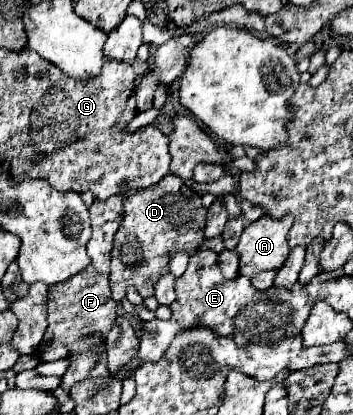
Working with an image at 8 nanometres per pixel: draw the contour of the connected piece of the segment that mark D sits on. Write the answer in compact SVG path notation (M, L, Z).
M167 173L157 185L153 185L153 189L141 189L137 193L129 193L125 197L125 217L121 221L121 227L115 233L115 245L113 245L113 253L111 253L111 297L115 301L121 301L125 297L127 287L135 287L139 291L141 297L149 297L153 295L153 281L157 281L157 277L163 277L169 273L167 269L167 259L169 259L169 249L175 243L181 243L181 249L191 253L193 249L197 249L203 243L203 227L205 227L205 213L207 209L203 209L201 205L201 197L197 193L193 193L183 179Z

